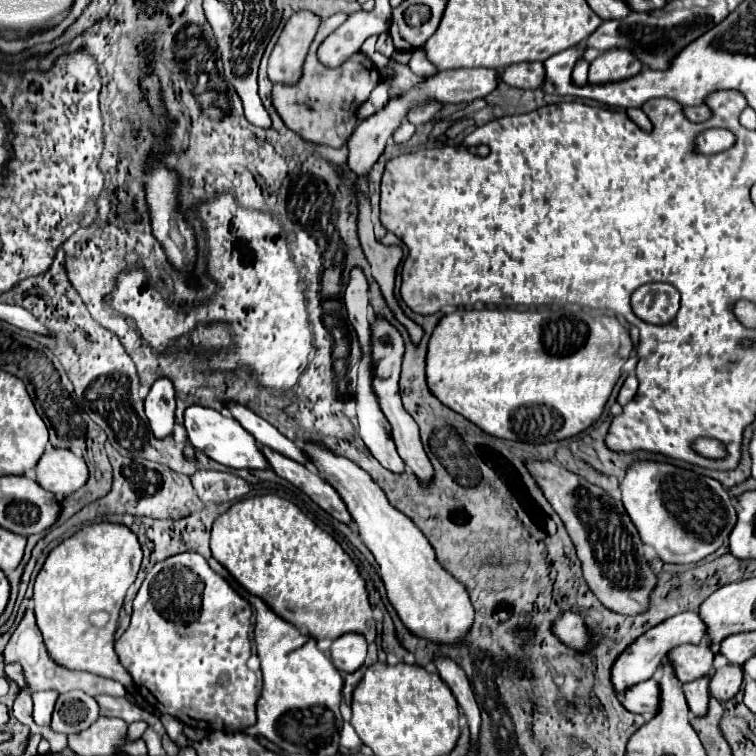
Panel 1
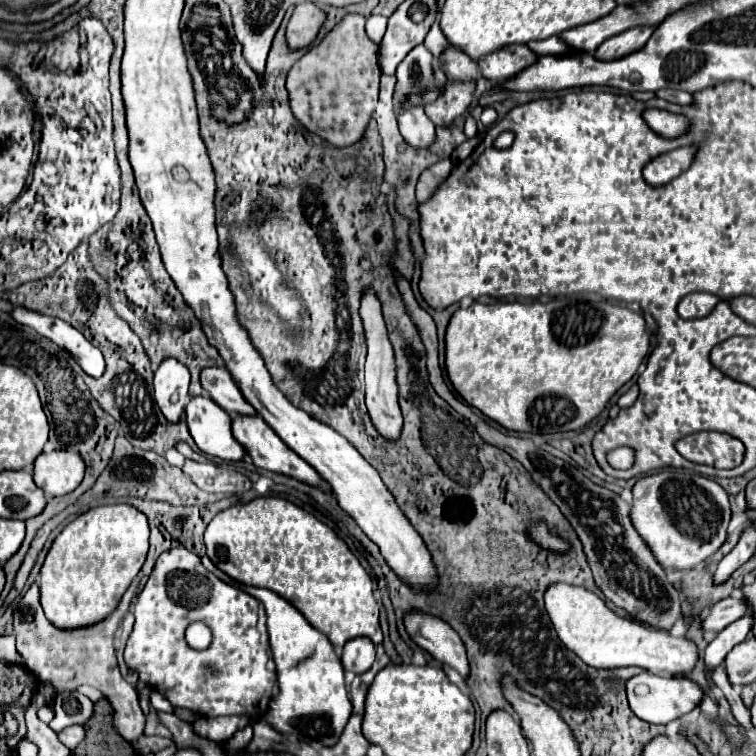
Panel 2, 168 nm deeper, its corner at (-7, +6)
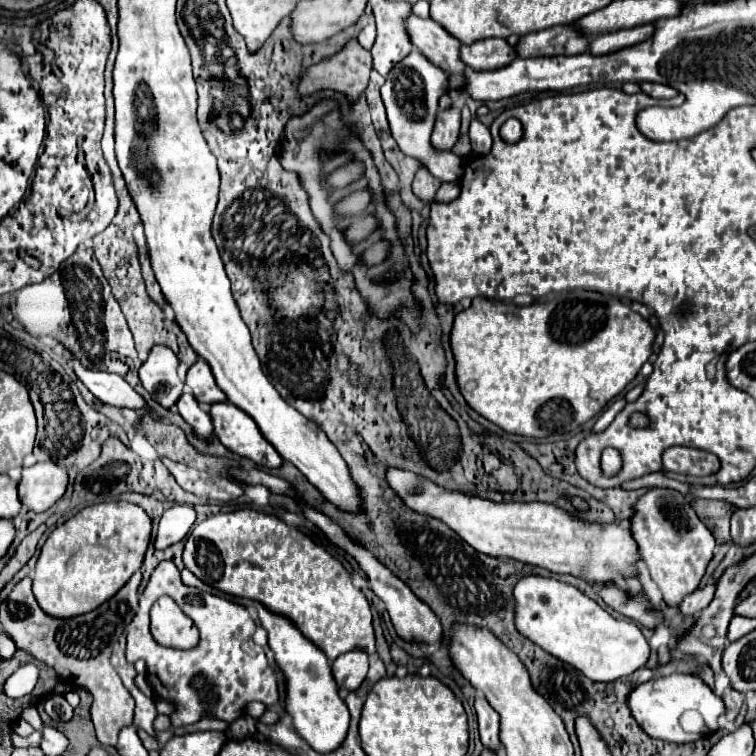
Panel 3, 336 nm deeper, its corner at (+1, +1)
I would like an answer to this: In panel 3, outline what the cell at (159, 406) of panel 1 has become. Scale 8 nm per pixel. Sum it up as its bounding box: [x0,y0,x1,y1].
[139,345,183,409]

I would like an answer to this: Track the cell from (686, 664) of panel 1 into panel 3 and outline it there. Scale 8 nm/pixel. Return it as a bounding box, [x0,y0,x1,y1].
[515,577,651,681]

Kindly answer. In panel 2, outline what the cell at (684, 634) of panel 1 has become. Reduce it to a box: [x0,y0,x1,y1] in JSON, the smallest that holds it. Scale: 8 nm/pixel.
[703,598,749,632]

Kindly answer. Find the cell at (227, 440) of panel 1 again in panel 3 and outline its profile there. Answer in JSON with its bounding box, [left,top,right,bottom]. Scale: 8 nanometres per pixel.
[177,393,213,441]

